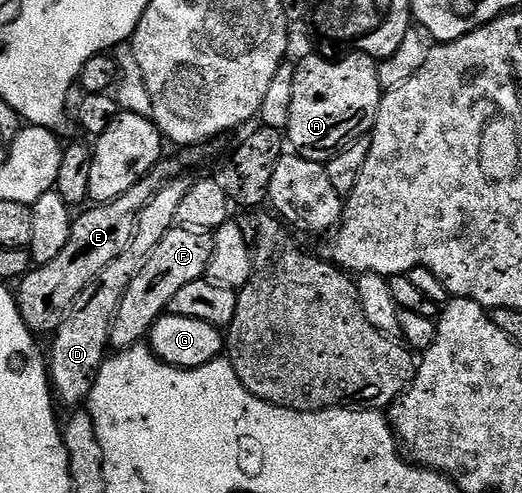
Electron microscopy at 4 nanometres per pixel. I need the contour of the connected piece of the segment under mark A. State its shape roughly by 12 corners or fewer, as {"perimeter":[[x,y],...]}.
{"perimeter":[[370,56],[297,61],[284,130],[326,164],[374,131]]}

